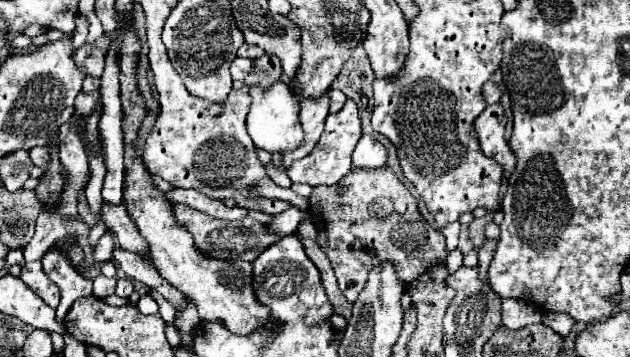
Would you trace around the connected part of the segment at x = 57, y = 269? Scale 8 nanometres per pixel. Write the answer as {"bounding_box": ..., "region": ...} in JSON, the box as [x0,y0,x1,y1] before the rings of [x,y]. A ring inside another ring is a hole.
{"bounding_box":[42,246,88,302],"region":[[[52,246],[52,250],[48,250],[48,256],[42,258],[42,266],[50,282],[54,282],[60,288],[62,300],[76,302],[86,294],[88,282],[80,274],[76,274],[74,266],[66,260],[60,246]]]}

